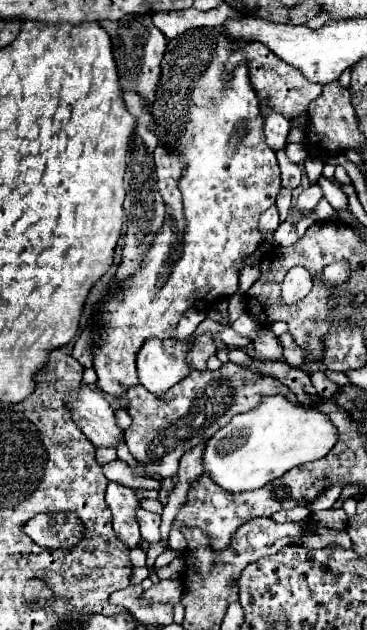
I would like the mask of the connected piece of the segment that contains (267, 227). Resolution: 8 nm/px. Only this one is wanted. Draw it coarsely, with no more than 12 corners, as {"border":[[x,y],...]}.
{"border":[[270,206],[260,216],[262,236],[278,228],[278,208]]}

